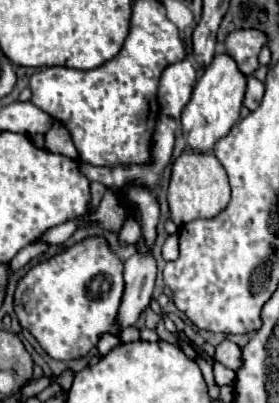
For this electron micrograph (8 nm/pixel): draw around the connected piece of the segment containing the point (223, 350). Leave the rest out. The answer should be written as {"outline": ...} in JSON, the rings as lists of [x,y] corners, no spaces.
{"outline":[[[224,340],[220,346],[216,346],[214,358],[218,362],[222,362],[226,368],[232,368],[232,370],[242,368],[242,350],[238,344],[234,344],[230,340]]]}

